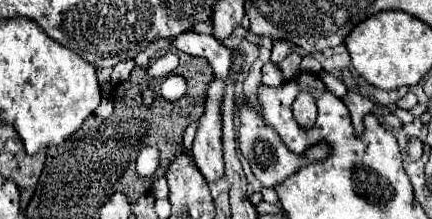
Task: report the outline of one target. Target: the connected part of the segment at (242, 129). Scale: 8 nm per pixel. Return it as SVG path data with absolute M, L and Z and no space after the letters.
M244 96L240 98L238 120L240 120L240 124L238 124L236 134L238 134L240 152L242 152L242 156L250 162L254 176L256 176L264 186L270 186L270 188L272 188L272 186L280 184L288 174L296 172L296 170L300 168L300 164L308 164L308 162L312 162L312 160L316 162L316 160L320 160L322 156L326 156L326 154L330 152L326 146L316 144L316 146L312 146L312 148L308 150L306 156L296 156L296 154L292 154L292 152L284 146L284 142L280 140L280 136L274 132L274 128L270 128L270 126L262 120L262 114L260 114L258 110L254 110L254 108L250 106L250 102L248 102Z

